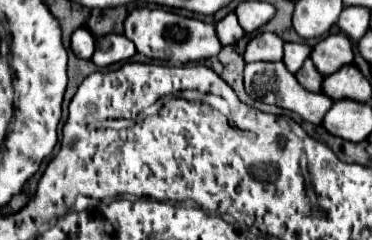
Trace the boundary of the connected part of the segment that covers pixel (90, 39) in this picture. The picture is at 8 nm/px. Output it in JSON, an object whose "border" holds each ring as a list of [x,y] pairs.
{"border":[[[85,28],[75,30],[71,36],[71,50],[75,52],[75,56],[89,60],[95,52],[95,36]]]}

